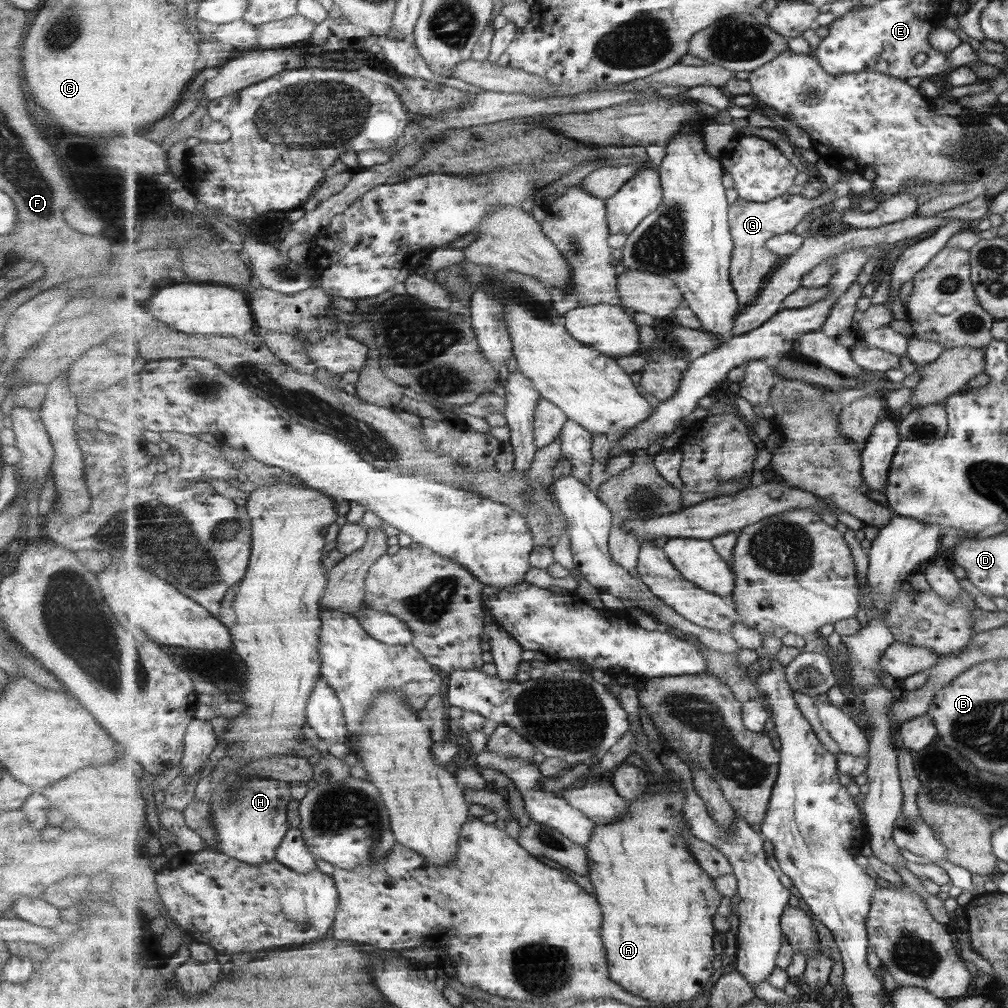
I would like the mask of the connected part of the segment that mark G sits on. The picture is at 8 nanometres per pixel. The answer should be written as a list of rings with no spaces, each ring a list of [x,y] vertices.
[[[841,171],[839,180],[830,189],[825,189],[820,196],[812,199],[803,198],[799,194],[787,194],[769,202],[749,202],[738,197],[730,205],[730,225],[735,243],[731,257],[730,279],[738,294],[741,308],[747,308],[758,300],[759,293],[764,287],[763,284],[766,284],[772,272],[784,259],[767,247],[768,242],[775,236],[793,233],[793,230],[801,224],[801,220],[810,218],[809,215],[813,208],[822,207],[837,198],[843,198],[843,196],[852,197],[849,176],[853,173],[853,171]]]

